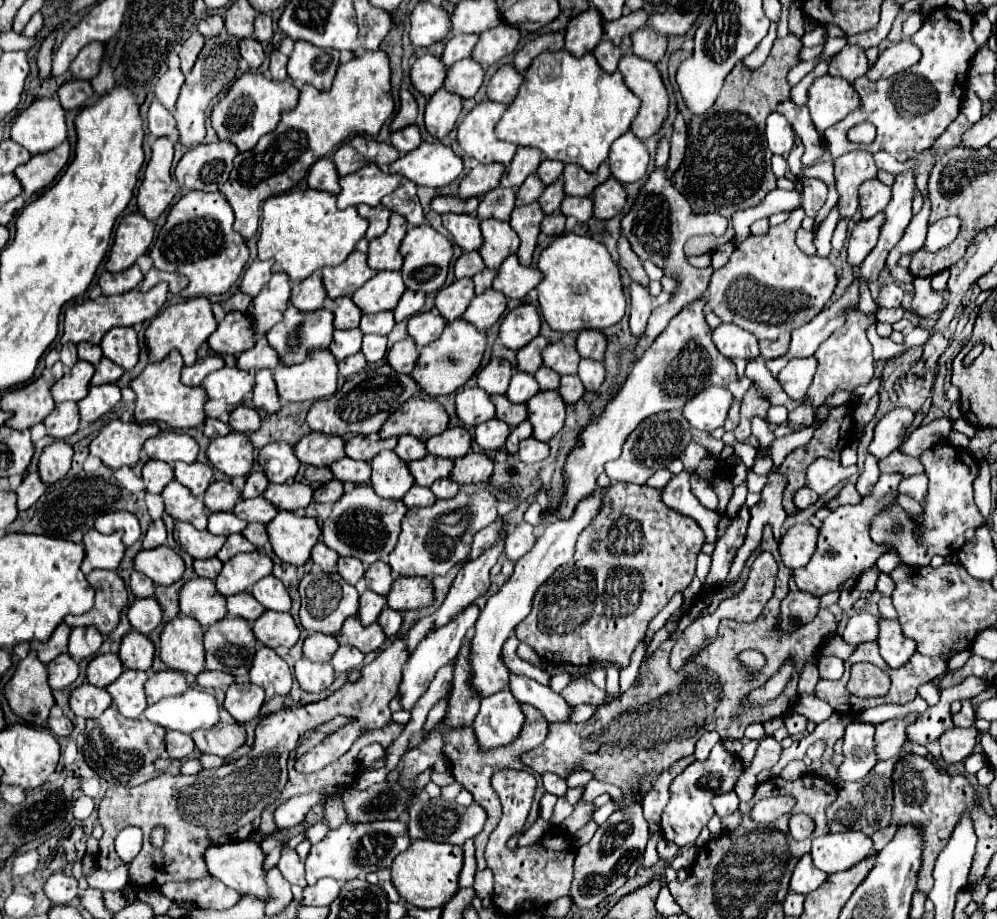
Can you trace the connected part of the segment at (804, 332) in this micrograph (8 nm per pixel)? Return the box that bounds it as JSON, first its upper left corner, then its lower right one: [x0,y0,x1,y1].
[766,282,858,376]

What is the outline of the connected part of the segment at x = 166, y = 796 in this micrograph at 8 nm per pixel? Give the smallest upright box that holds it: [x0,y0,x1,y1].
[98,634,408,886]

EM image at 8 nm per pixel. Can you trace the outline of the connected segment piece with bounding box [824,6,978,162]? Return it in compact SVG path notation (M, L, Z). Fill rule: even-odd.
M948 6L934 10L922 28L912 36L912 42L920 48L922 58L908 70L910 78L890 78L878 82L872 82L866 76L858 78L854 88L860 96L860 108L824 132L832 158L864 146L864 150L872 154L884 148L898 162L906 162L930 148L960 112L970 60L978 52L978 44L972 38L972 24L974 20L968 12L958 12ZM860 122L870 122L876 126L874 144L854 144L846 138L846 132Z

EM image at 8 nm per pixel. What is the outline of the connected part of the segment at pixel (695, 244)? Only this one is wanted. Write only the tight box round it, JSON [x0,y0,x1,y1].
[684,226,734,256]

